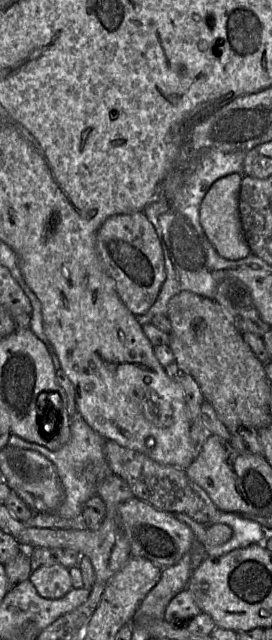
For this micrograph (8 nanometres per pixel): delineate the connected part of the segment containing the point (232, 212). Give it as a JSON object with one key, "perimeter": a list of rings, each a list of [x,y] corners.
{"perimeter":[[[232,173],[217,179],[205,194],[199,208],[200,224],[207,239],[221,257],[229,260],[239,260],[251,253],[243,233],[238,207],[242,177],[241,174]]]}

